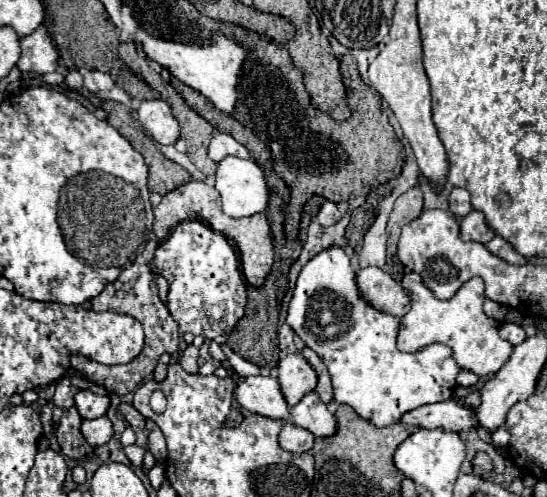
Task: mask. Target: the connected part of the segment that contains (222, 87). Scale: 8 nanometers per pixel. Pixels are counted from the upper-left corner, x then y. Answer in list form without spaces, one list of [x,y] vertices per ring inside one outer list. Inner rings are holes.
[[[138,27],[136,31],[136,43],[142,47],[144,55],[148,59],[158,61],[162,67],[166,67],[176,79],[180,79],[184,85],[192,87],[194,91],[200,91],[204,97],[208,97],[216,109],[222,113],[232,113],[236,107],[236,85],[240,67],[248,55],[244,47],[236,45],[234,41],[226,39],[220,33],[214,33],[208,43],[204,45],[182,45],[176,41],[162,41],[152,35],[148,35],[144,29]]]

